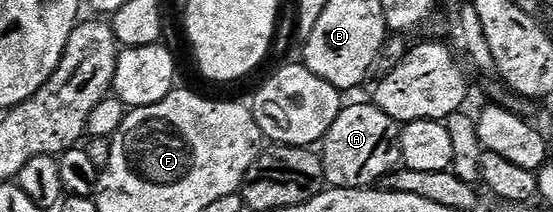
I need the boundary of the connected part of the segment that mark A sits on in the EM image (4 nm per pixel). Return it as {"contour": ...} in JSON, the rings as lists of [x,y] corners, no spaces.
{"contour":[[[374,103],[348,104],[337,115],[321,142],[323,175],[328,186],[336,189],[366,189],[382,182],[400,164],[400,122],[393,120]]]}

